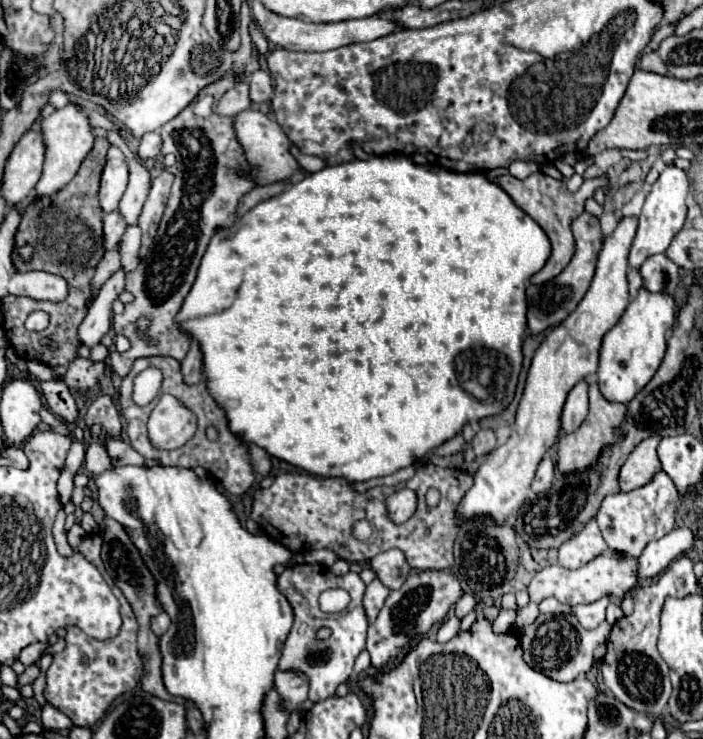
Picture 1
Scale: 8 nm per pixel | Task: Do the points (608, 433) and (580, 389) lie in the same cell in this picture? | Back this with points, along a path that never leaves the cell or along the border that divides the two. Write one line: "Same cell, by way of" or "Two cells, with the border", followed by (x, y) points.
Two cells, with the border (562, 433), (573, 433), (586, 418), (589, 411), (589, 401), (587, 398), (588, 381)

